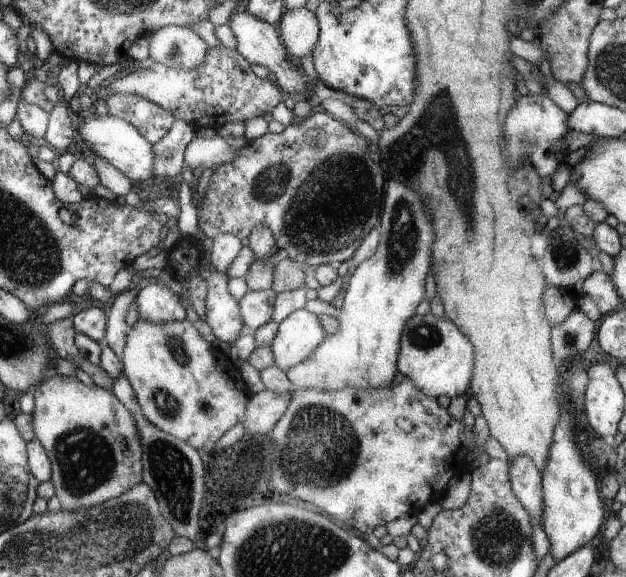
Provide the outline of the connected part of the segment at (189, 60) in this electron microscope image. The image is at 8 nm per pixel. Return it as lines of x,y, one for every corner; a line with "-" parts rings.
166,26
150,35
148,57
165,67
195,70
206,61
208,49
187,26

